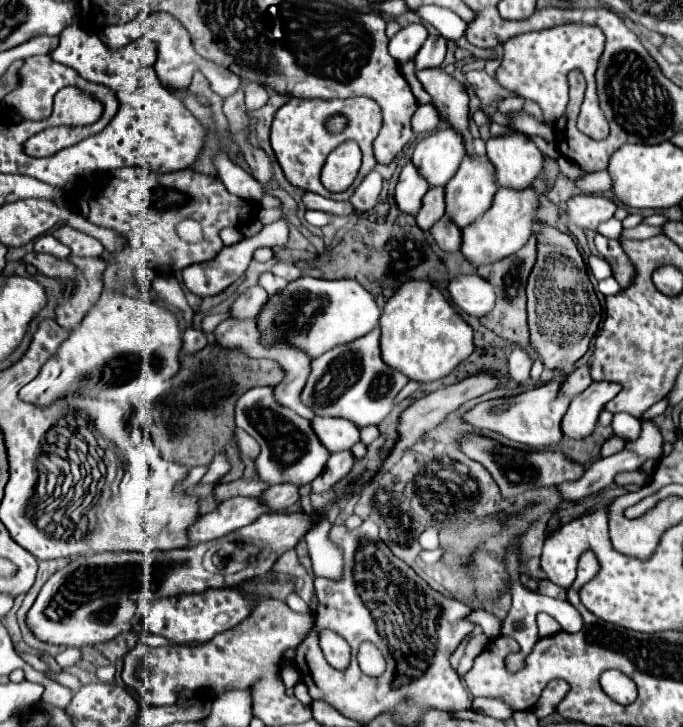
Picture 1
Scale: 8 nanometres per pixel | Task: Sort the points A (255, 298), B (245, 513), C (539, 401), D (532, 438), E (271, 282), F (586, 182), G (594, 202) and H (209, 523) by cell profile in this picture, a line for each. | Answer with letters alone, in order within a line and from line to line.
A
B H
C D
E
F
G

